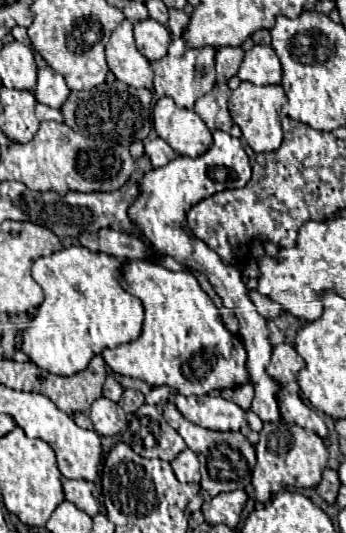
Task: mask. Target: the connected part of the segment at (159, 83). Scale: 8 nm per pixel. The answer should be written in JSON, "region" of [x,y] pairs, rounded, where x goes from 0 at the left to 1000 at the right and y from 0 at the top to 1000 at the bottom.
{"region":[[[509,71],[491,79],[486,101],[451,116],[439,116],[445,128],[445,169],[457,180],[491,180],[520,203],[561,203],[566,184],[607,173],[618,165],[618,101],[624,94],[613,86],[590,90],[538,90],[526,71]]]}

